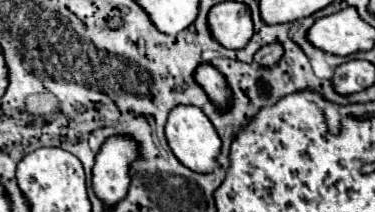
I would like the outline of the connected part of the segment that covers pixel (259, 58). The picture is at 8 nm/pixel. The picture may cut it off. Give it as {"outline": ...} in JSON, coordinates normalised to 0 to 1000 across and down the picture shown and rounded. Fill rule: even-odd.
{"outline":[[[717,208],[680,245],[675,292],[691,311],[707,311],[707,321],[728,321],[749,283],[749,264],[755,264],[755,226],[744,208]]]}

